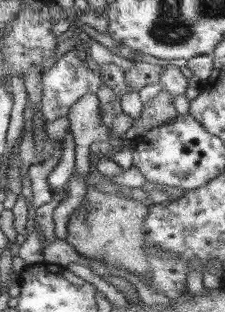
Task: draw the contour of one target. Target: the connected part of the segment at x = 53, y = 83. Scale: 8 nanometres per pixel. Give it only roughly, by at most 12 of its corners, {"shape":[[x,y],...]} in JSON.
{"shape":[[67,51],[42,72],[40,113],[68,117],[102,78]]}

